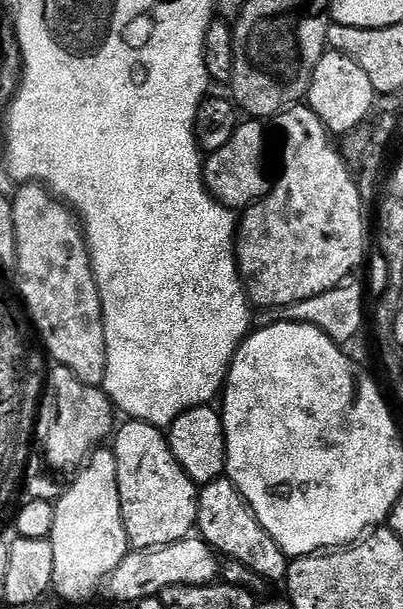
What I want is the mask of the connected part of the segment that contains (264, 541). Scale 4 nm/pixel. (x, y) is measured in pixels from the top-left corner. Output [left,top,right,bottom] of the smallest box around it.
[196,479,291,584]

